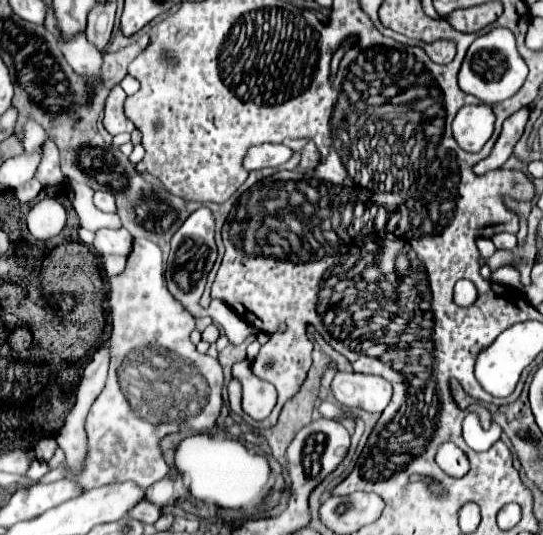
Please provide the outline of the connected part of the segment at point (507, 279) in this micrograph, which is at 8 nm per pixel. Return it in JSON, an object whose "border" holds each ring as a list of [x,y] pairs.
{"border":[[[501,266],[493,272],[491,276],[493,282],[497,284],[505,284],[505,286],[511,286],[511,288],[517,288],[521,290],[523,284],[521,284],[521,278],[519,278],[519,270],[515,266]]]}

